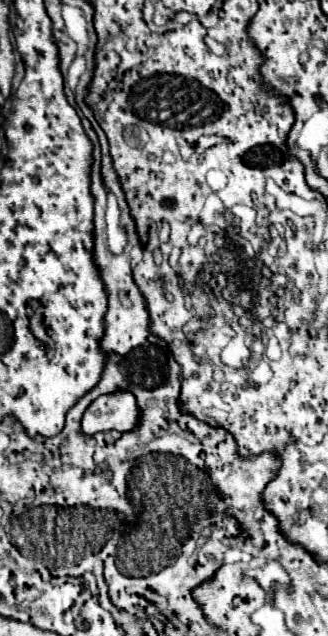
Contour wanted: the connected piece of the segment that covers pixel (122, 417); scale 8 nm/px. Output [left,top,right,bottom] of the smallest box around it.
[91,389,141,433]

